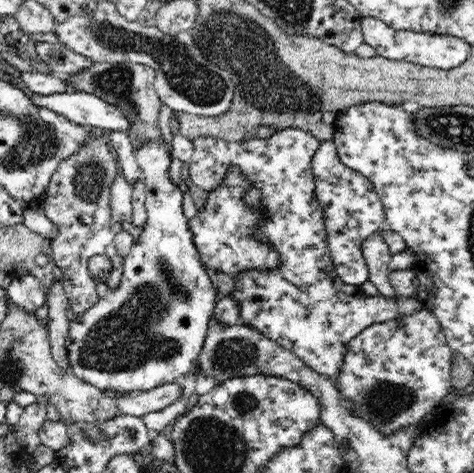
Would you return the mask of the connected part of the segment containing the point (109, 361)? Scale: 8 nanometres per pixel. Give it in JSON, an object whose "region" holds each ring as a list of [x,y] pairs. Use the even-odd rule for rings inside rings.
{"region":[[[162,138],[146,142],[144,146],[137,148],[135,156],[144,172],[147,223],[131,251],[123,258],[123,276],[117,288],[109,288],[105,284],[112,273],[110,258],[106,255],[89,258],[88,271],[90,277],[96,281],[99,300],[93,308],[69,323],[69,334],[65,341],[70,371],[74,376],[100,390],[122,393],[152,390],[174,382],[180,376],[186,376],[195,366],[205,346],[220,296],[213,278],[207,274],[208,268],[202,264],[198,248],[194,245],[189,217],[185,215],[182,207],[183,192],[170,180],[168,144]]]}

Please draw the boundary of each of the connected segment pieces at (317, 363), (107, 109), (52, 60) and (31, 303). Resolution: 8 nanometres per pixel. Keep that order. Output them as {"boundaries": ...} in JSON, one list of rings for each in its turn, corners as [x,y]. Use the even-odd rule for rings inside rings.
{"boundaries":[[[[299,128],[277,130],[270,138],[247,141],[225,141],[216,137],[199,136],[191,140],[193,153],[188,160],[190,180],[205,191],[214,191],[225,183],[230,168],[237,168],[243,178],[251,184],[255,199],[267,210],[263,223],[251,234],[256,240],[269,244],[279,254],[279,265],[269,270],[246,270],[234,277],[236,286],[232,301],[239,309],[241,323],[254,328],[266,339],[280,344],[306,363],[312,370],[334,381],[342,366],[348,342],[372,324],[394,320],[395,317],[410,316],[424,307],[416,298],[400,297],[399,300],[368,296],[360,288],[345,284],[335,272],[334,263],[326,242],[325,216],[315,197],[315,179],[311,171],[311,158],[318,150],[321,140]]],[[[84,91],[56,92],[56,94],[35,94],[34,103],[66,115],[78,125],[92,130],[111,130],[126,134],[130,124],[128,117],[116,105],[106,103],[99,96]]],[[[38,42],[36,44],[38,56],[47,65],[49,70],[62,72],[62,74],[78,75],[78,72],[90,68],[93,60],[76,52],[68,50],[62,43]]],[[[22,275],[12,277],[7,291],[12,303],[18,309],[22,309],[26,313],[35,313],[47,301],[43,289],[36,277]]]]}

